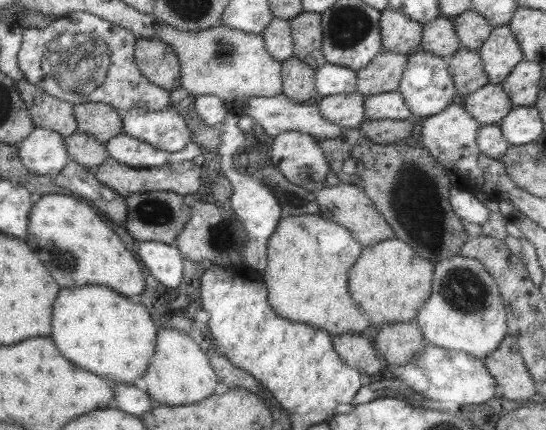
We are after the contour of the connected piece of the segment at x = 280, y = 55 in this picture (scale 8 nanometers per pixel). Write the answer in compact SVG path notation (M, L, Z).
M271 18L267 27L261 32L265 50L279 64L293 55L290 20Z

